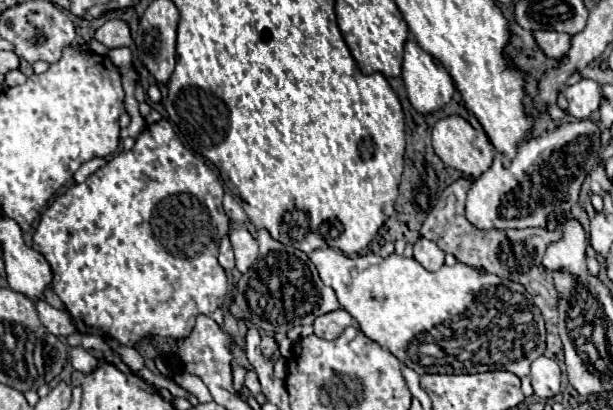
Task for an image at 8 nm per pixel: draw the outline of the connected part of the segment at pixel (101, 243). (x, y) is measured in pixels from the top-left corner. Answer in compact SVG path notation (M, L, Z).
M160 120L160 122L146 126L130 150L116 154L102 168L98 168L94 174L90 174L82 184L74 184L62 196L58 196L46 208L46 212L40 216L38 228L32 238L34 240L32 246L48 260L48 264L52 268L50 288L62 300L76 330L80 334L114 338L122 346L136 346L148 334L164 336L164 338L186 338L192 332L194 320L198 314L210 316L216 308L220 308L226 298L228 278L226 278L224 268L218 264L218 244L220 244L222 236L228 234L228 228L230 228L230 220L222 208L222 196L224 196L224 188L222 188L222 182L218 180L218 176L206 166L206 162L202 158L196 158L190 150L186 150L182 146L180 138L176 136L176 132L168 124L168 120Z

